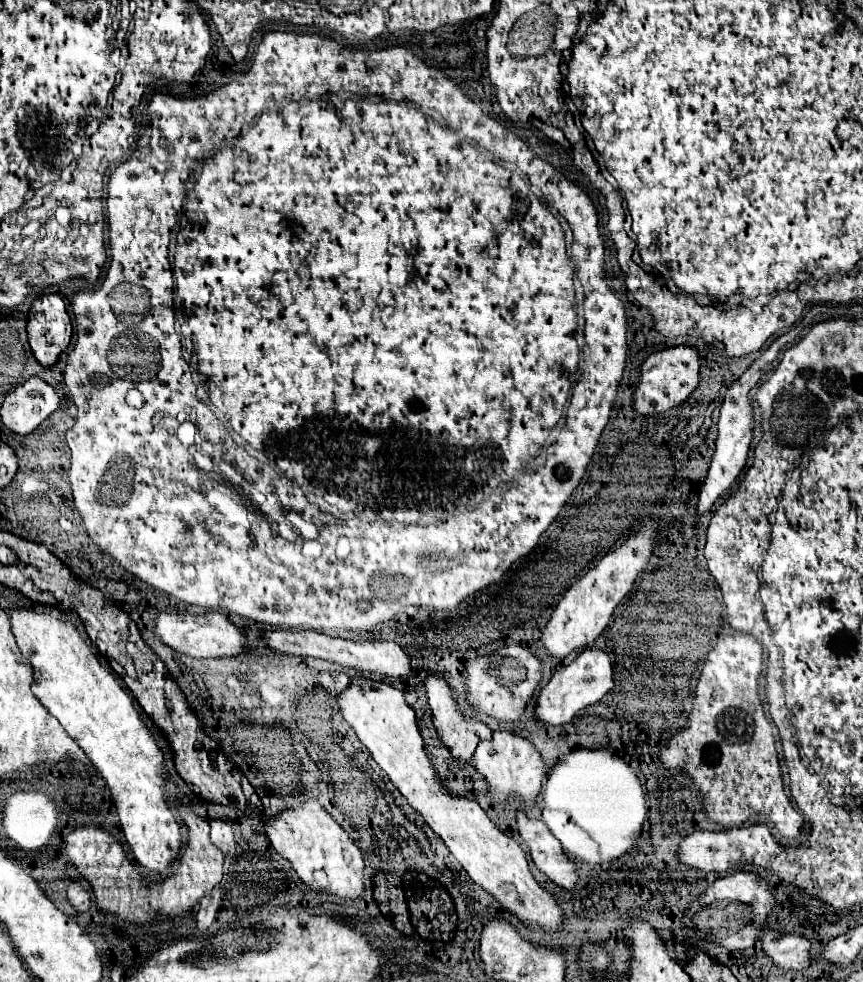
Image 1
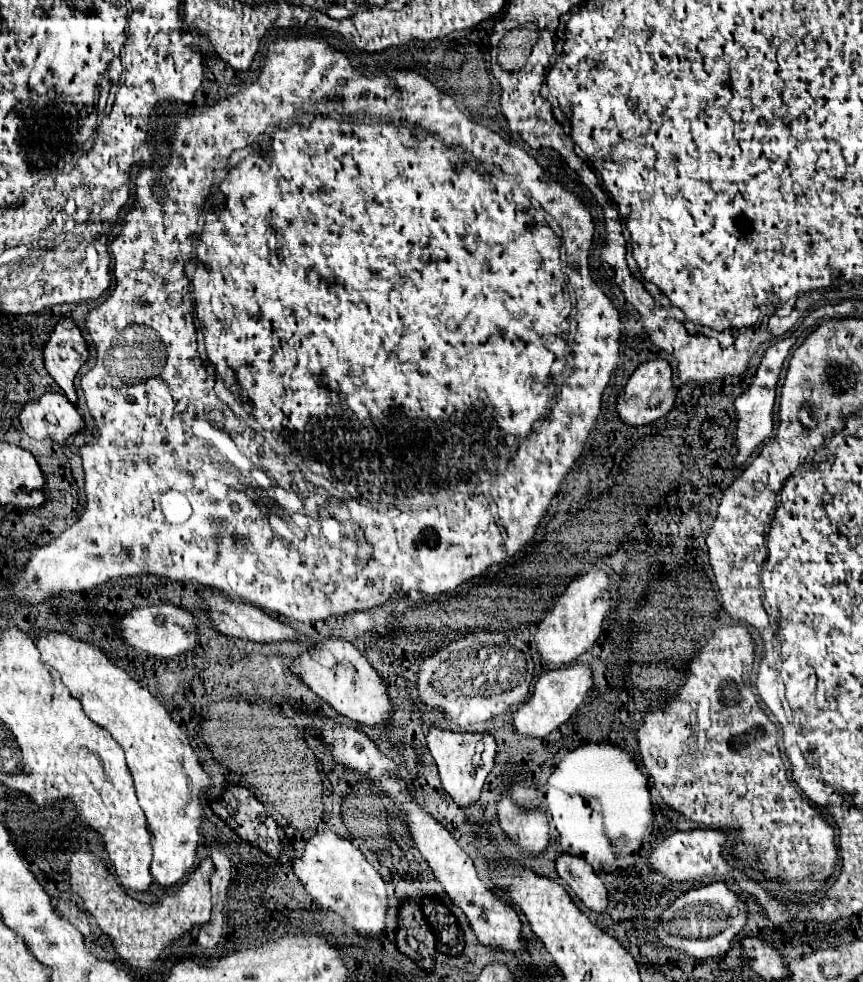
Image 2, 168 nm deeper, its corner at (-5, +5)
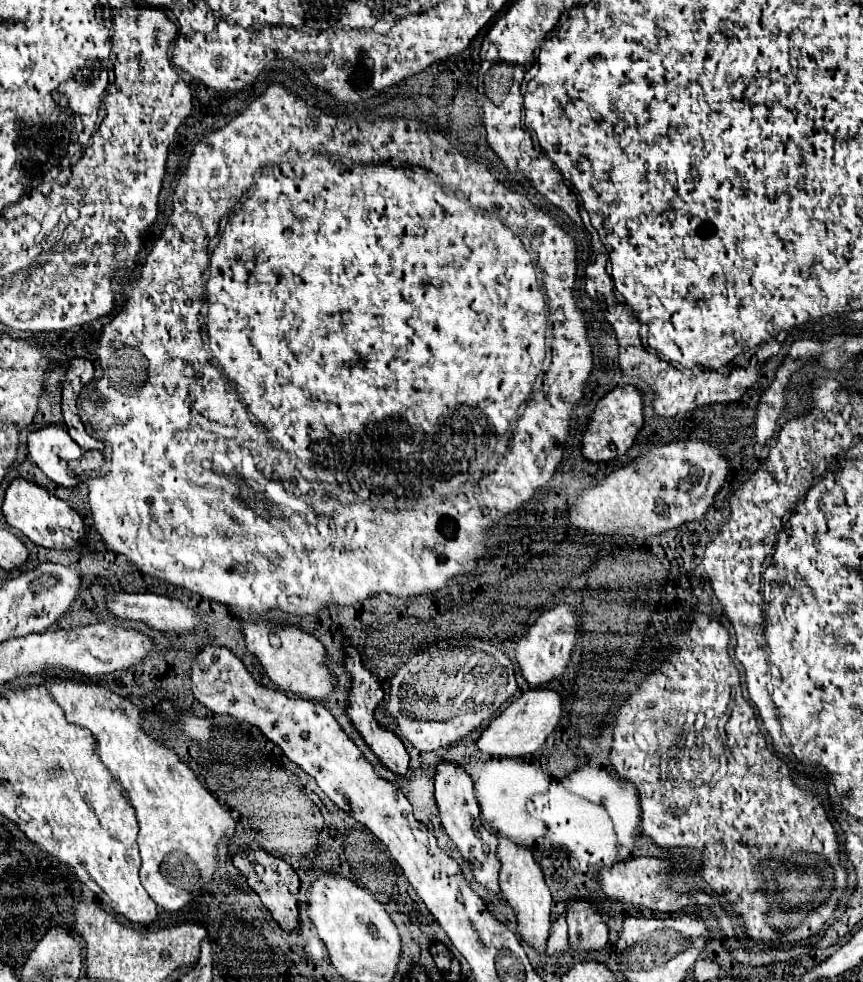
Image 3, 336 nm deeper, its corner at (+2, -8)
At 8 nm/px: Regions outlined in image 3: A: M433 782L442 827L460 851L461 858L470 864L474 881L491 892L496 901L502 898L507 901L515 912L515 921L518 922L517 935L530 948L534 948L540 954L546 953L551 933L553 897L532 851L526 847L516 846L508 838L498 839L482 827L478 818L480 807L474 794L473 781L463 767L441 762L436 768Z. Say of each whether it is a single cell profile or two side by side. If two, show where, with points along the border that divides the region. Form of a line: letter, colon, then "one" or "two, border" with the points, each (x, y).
A: two, border (499, 839), (496, 855), (500, 865), (498, 884), (503, 897)

